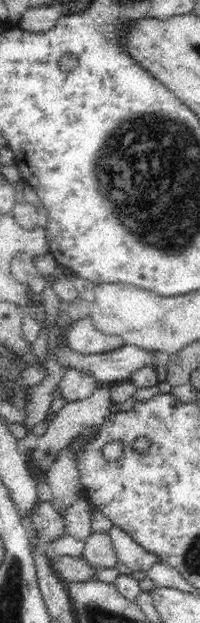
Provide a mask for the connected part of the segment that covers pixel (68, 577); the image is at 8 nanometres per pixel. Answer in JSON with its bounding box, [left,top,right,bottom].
[45,550,93,584]

